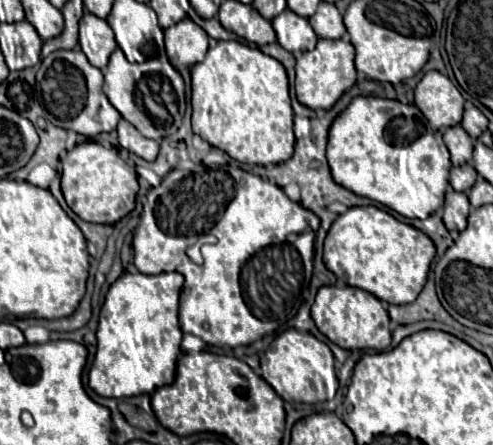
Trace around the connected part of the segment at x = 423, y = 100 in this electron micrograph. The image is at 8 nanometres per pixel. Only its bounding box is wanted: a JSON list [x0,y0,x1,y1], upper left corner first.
[415,71,463,129]

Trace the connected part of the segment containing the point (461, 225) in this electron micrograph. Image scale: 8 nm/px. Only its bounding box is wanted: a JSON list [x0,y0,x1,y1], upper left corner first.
[443,189,469,233]

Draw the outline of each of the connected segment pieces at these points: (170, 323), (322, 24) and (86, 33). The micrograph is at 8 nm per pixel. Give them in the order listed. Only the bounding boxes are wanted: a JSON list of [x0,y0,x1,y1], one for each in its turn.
[[89,271,183,397],[309,1,345,39],[79,13,117,71]]

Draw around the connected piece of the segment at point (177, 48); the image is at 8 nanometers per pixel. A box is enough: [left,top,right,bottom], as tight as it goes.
[164,17,207,67]

